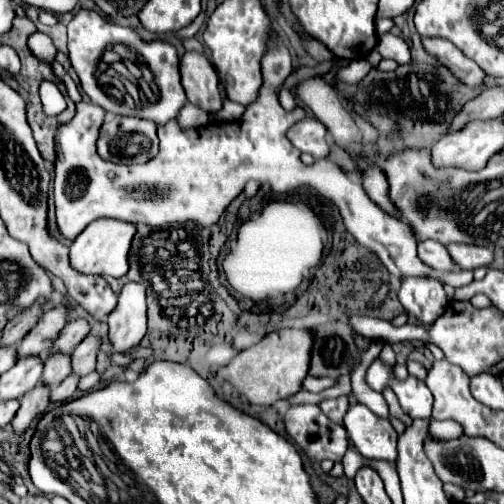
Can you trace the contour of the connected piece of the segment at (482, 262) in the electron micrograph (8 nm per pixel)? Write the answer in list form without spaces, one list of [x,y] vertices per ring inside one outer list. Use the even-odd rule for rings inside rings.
[[[450,243],[446,245],[450,257],[456,261],[460,269],[476,269],[476,267],[490,267],[494,261],[494,251],[488,247],[478,247],[478,245],[458,245]]]

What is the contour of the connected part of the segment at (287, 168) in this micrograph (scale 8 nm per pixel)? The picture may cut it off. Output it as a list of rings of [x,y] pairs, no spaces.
[[[274,29],[270,35],[274,35],[272,45],[268,45],[262,57],[264,85],[246,113],[226,127],[214,123],[182,131],[176,121],[168,121],[158,127],[160,153],[144,165],[116,165],[100,159],[96,141],[106,111],[94,103],[80,101],[74,119],[60,125],[56,131],[54,201],[60,233],[72,241],[88,223],[100,217],[114,217],[138,225],[164,225],[176,221],[214,225],[248,181],[266,183],[276,193],[288,193],[296,187],[310,185],[318,195],[330,199],[340,209],[346,229],[360,245],[376,251],[396,283],[410,277],[410,273],[426,273],[426,265],[416,255],[416,237],[410,225],[402,219],[392,219],[392,215],[372,203],[360,179],[348,177],[327,158],[320,158],[314,165],[304,165],[300,161],[300,151],[286,139],[286,129],[304,119],[306,113],[300,107],[286,113],[278,103],[278,93],[292,67],[284,39]]]

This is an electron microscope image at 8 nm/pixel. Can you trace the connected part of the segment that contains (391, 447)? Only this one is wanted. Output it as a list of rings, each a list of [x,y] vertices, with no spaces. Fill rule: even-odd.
[[[350,405],[344,415],[344,427],[356,449],[368,459],[396,461],[398,433],[388,419],[378,417],[366,405]]]

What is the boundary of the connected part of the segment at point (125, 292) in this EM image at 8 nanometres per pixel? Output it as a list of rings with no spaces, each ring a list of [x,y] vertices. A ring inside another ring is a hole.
[[[126,283],[118,295],[118,305],[108,315],[110,341],[118,353],[134,349],[146,333],[146,287],[142,283]]]

